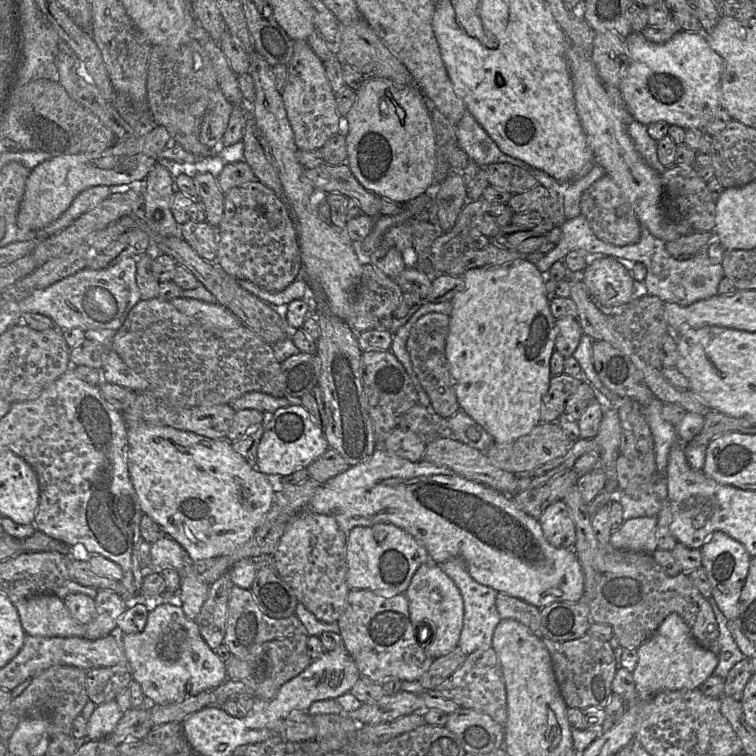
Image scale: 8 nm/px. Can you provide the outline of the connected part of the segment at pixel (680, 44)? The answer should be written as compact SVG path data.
M679 31L663 44L649 42L642 32L632 32L624 39L625 55L622 66L620 90L624 101L635 120L649 125L666 122L684 129L703 129L715 113L722 109L721 77L724 60L708 44L702 33Z

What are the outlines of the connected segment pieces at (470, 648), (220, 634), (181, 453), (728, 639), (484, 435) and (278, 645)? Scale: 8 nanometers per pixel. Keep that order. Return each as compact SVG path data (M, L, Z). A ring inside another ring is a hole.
M451 558L443 563L437 563L442 571L455 583L463 600L463 625L458 646L463 653L469 655L477 649L492 647L492 636L500 617L495 605L497 591L489 586L476 582L468 573L461 558Z
M222 574L210 586L208 597L195 619L201 636L212 651L222 644L226 633L228 600L233 586L229 574Z
M129 423L128 467L141 510L186 551L193 562L232 553L262 523L274 498L274 482L251 467L227 439L211 439L190 431L147 423Z
M711 596L708 598L713 609L718 628L719 628L719 646L720 651L717 655L718 664L714 670L714 675L725 678L731 668L745 658L745 655L740 651L731 632L729 631L727 620L724 614L719 609L715 599Z
M460 408L447 419L435 413L432 413L432 418L438 424L440 437L460 441L482 452L485 452L494 443L492 436Z
M301 625L292 635L265 642L258 649L258 653L249 660L241 660L230 656L225 663L227 680L240 681L250 686L256 700L272 700L280 688L303 672L312 662L307 653L307 639L309 635Z

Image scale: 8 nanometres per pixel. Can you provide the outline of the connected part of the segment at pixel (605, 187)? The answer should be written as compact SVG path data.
M606 174L593 182L583 192L581 214L586 217L594 234L604 242L616 246L625 246L634 244L640 239L641 224L638 218L621 189Z

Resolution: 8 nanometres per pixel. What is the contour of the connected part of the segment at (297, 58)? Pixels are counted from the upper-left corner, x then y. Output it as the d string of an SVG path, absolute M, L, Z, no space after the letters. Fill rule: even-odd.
M307 40L294 42L293 55L288 63L287 80L281 96L298 149L320 149L332 135L339 132L341 116L337 110L335 93L326 76L323 62Z

